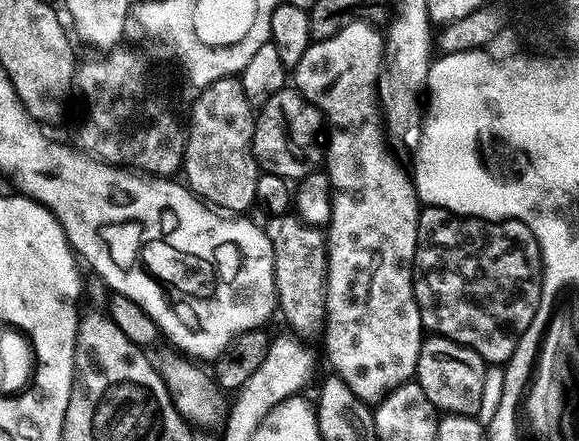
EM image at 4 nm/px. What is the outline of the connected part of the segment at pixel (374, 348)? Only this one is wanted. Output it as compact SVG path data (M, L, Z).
M360 19L349 21L348 24L338 28L335 35L331 35L322 41L313 41L303 51L303 59L299 59L297 65L292 66L291 81L301 94L311 102L317 110L321 112L324 124L327 126L327 148L323 153L323 169L329 175L329 187L331 190L331 215L327 226L327 275L325 276L325 331L323 342L325 341L325 357L329 360L332 372L361 401L366 403L376 403L383 400L395 387L403 383L414 380L419 363L419 351L423 340L423 326L417 300L413 294L413 260L417 254L417 220L421 217L422 206L417 200L417 189L413 185L413 179L408 168L405 169L397 162L395 154L389 150L390 142L387 140L387 130L381 116L381 103L377 99L377 84L379 75L385 63L385 38L382 30L376 24Z

